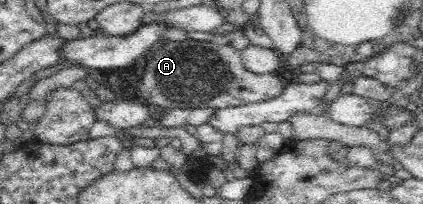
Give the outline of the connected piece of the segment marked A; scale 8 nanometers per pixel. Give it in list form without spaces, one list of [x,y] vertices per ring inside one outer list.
[[[161,41],[147,53],[140,76],[140,95],[155,110],[244,106],[281,96],[284,82],[270,74],[255,74],[244,66],[241,52],[228,42]]]

